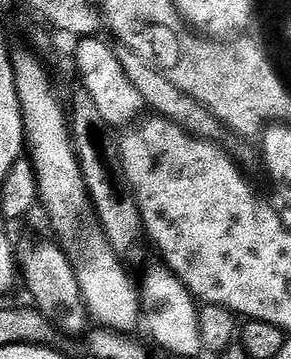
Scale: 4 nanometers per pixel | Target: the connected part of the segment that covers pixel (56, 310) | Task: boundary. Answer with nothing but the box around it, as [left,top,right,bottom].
[17,243,88,335]

